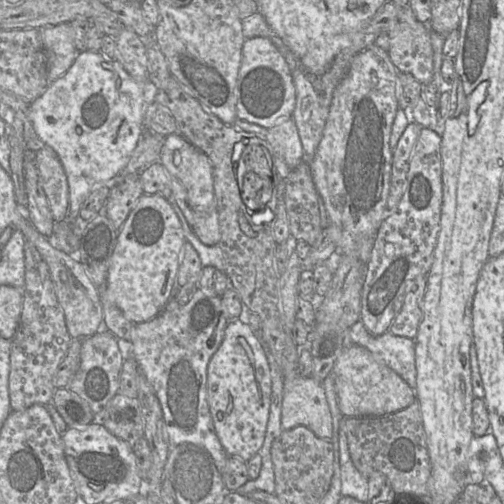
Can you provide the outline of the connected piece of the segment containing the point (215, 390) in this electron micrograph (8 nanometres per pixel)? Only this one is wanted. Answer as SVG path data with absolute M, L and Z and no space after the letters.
M229 319L223 341L208 363L207 402L215 433L225 452L244 462L250 460L265 438L271 375L264 343L249 324L239 319Z

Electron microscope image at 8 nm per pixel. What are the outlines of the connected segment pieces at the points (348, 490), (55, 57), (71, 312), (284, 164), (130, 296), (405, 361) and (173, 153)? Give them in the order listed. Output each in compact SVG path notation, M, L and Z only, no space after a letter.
M339 430L339 459L341 467L341 495L350 496L360 502L368 501L368 478L354 466L344 430Z
M69 22L36 29L41 29L48 60L48 79L52 82L68 71L80 51L74 46L73 30Z
M17 205L17 219L14 220L12 226L23 233L25 239L36 247L43 260L47 263L56 296L63 310L67 330L71 338L85 339L104 329L100 296L77 257L75 255L68 255L57 249L51 243L51 237L43 236L27 217L27 208L21 209Z
M292 117L268 129L267 141L273 148L273 163L280 178L287 178L305 160L299 132Z
M142 194L118 231L108 270L108 292L133 324L153 319L172 298L185 242L181 222L168 200L157 194Z
M359 320L346 332L346 344L368 349L377 361L396 372L412 389L416 388L414 339L396 336L389 331L373 336Z
M179 133L164 138L160 162L170 179L172 195L198 239L207 246L221 239L217 201L214 194L213 169L208 156Z

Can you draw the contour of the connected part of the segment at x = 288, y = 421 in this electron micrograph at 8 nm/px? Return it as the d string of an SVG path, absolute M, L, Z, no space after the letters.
M298 375L294 378L284 378L281 426L282 430L288 430L300 425L308 427L320 439L331 440L332 438L332 418L322 383L313 377Z

